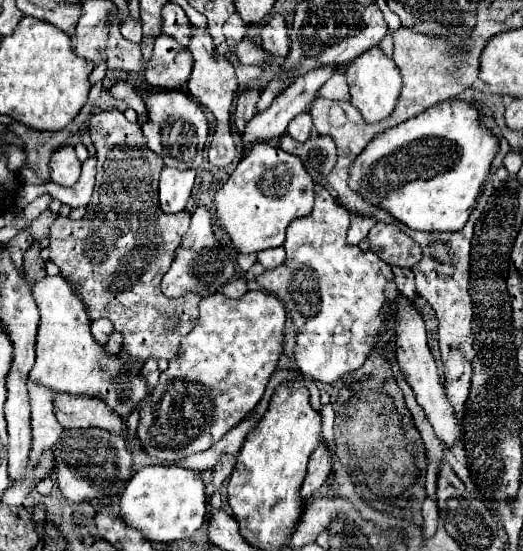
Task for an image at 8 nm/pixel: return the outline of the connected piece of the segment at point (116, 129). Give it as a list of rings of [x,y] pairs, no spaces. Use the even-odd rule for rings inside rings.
[[[105,109],[95,113],[89,119],[89,135],[97,149],[95,191],[83,219],[71,221],[61,215],[55,219],[51,227],[51,245],[49,245],[51,261],[61,269],[59,275],[71,283],[71,287],[85,303],[89,319],[107,317],[113,321],[115,331],[123,333],[125,339],[123,345],[129,351],[131,359],[139,359],[139,361],[147,361],[149,357],[173,359],[179,349],[181,337],[185,337],[195,327],[195,321],[199,319],[201,299],[195,297],[195,293],[187,293],[187,297],[181,297],[179,301],[171,301],[169,297],[163,297],[159,283],[175,257],[175,249],[179,247],[183,233],[189,227],[189,213],[167,215],[159,209],[157,183],[159,183],[159,173],[163,169],[163,157],[147,149],[147,141],[141,133],[141,125],[129,123],[119,109]],[[167,309],[173,309],[173,315],[177,315],[179,319],[177,327],[169,325]]]

